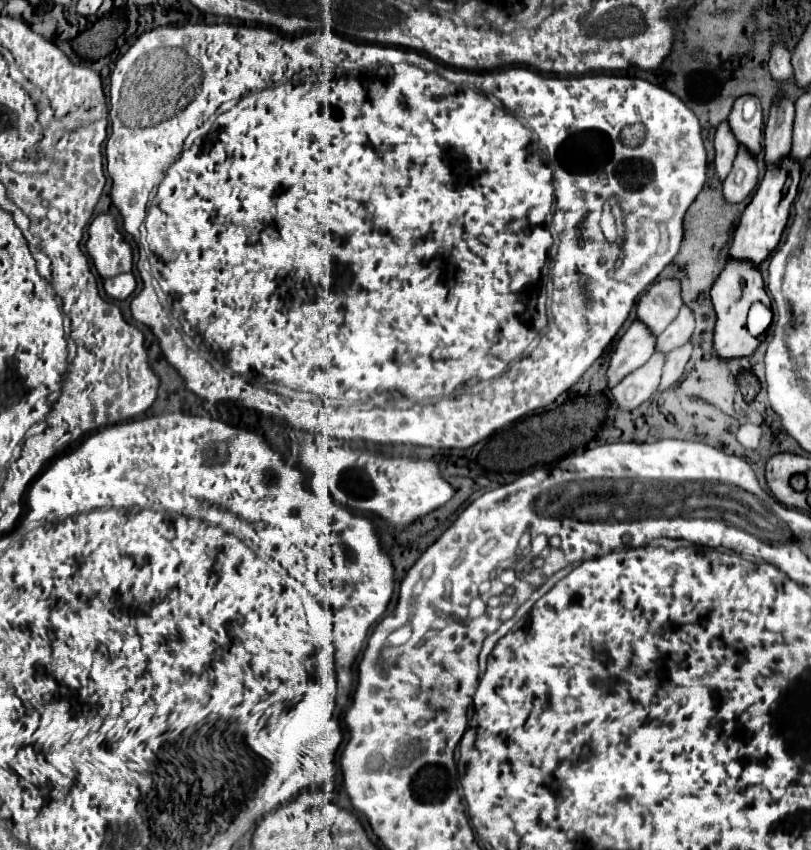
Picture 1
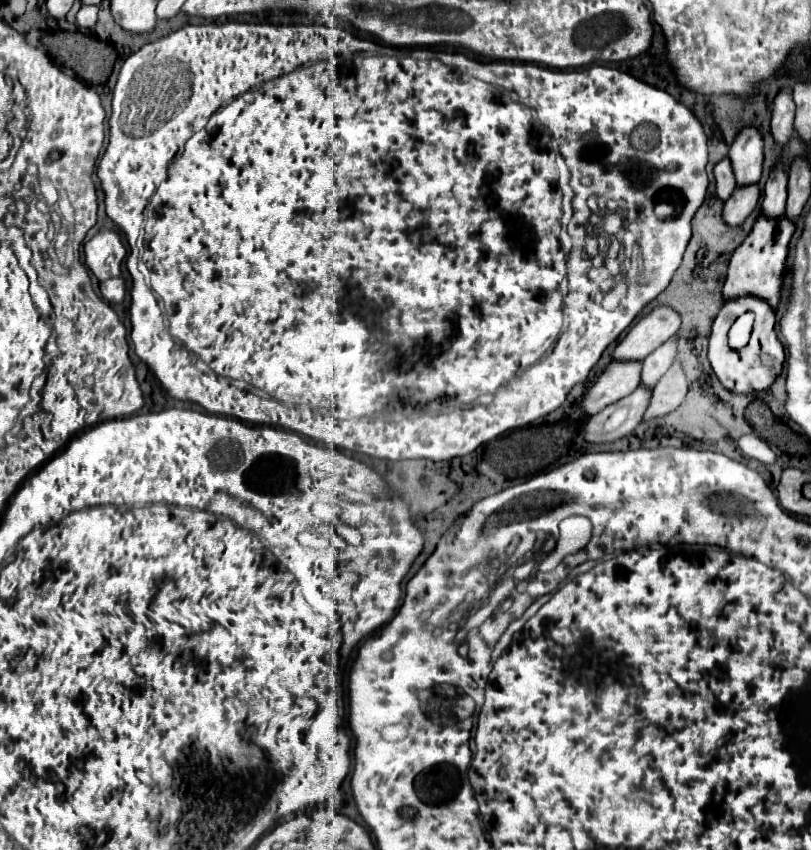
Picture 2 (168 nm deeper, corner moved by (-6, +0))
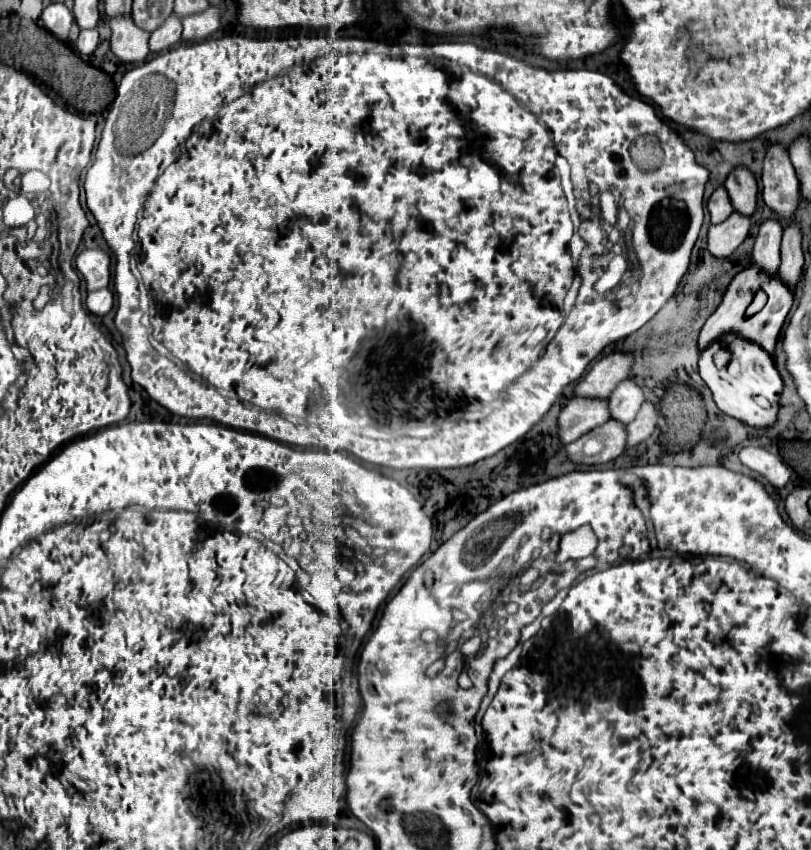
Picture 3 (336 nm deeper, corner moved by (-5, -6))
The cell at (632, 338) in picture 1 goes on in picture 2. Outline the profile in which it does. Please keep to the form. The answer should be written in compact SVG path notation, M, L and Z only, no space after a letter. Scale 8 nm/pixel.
M614 360L598 378L598 382L588 390L582 402L586 414L598 414L608 404L628 396L640 384L640 374L640 360Z

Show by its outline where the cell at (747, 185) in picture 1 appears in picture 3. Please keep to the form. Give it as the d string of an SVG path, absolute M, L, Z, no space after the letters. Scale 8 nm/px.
M733 212L723 224L709 226L707 236L707 250L715 258L729 258L737 246L747 238L749 232L749 220L743 220L737 212Z

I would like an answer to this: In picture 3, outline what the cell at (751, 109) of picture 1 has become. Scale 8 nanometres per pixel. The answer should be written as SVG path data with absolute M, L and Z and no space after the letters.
M737 166L725 180L725 190L735 212L743 216L753 216L757 204L757 182L751 170Z

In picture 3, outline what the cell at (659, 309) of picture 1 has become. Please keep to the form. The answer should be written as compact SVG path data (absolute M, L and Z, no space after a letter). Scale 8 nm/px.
M613 352L613 354L605 356L605 358L601 358L591 368L591 372L575 386L573 396L607 400L611 396L611 392L615 390L615 386L623 378L629 376L631 364L633 364L633 356L623 354L623 352Z

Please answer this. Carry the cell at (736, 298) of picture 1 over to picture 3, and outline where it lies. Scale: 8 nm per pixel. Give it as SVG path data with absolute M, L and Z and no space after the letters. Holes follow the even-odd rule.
M725 336L723 340L717 340L699 358L699 374L707 384L707 388L713 392L713 400L723 414L751 428L771 428L777 422L783 380L773 360L757 344L751 344L749 340L739 340L739 336ZM719 348L731 350L731 360L723 370L717 368L713 362L713 356L719 352ZM757 398L763 398L765 402L757 402Z

